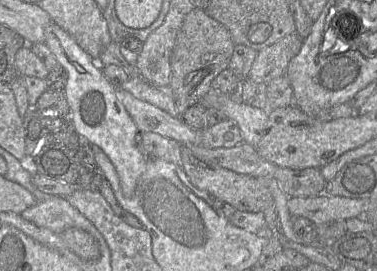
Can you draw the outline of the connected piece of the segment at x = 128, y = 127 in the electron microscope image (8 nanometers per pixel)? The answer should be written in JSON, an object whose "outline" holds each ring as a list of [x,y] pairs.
{"outline":[[[54,22],[46,29],[45,43],[66,73],[63,92],[69,105],[72,124],[80,135],[107,155],[118,174],[123,195],[131,197],[145,171],[146,156],[139,144],[140,133],[117,97],[116,86],[105,77],[97,61]]]}

